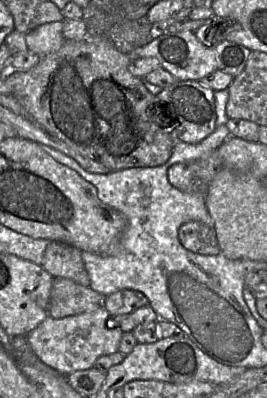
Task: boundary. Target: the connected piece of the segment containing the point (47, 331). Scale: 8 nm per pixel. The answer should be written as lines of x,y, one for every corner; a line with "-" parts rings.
100,305
95,309
60,319
47,316
26,337
32,350
44,364
62,375
69,375
75,371
93,368
100,356
119,351
123,333
125,332
117,327
113,316

